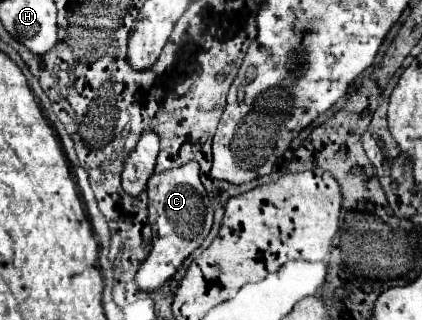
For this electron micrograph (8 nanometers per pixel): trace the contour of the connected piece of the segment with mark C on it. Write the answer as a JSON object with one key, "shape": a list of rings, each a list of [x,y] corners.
{"shape":[[[190,161],[182,167],[156,173],[148,181],[148,223],[152,227],[152,251],[136,273],[136,283],[144,291],[156,291],[164,281],[168,281],[184,259],[202,245],[204,237],[212,229],[212,207],[204,185],[200,183],[200,167]]]}

